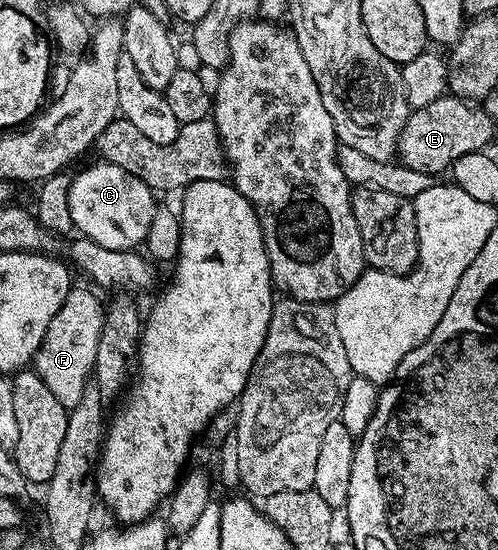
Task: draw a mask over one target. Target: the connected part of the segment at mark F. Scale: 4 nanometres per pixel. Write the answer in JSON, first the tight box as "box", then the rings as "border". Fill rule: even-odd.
{"box":[33,287,105,411],"border":[[[73,287],[69,291],[69,295],[65,295],[65,303],[61,303],[61,311],[57,311],[57,315],[53,315],[53,323],[49,323],[49,331],[45,331],[45,339],[35,353],[33,362],[33,372],[41,379],[41,383],[45,383],[45,387],[49,387],[49,391],[53,391],[57,403],[61,403],[61,407],[65,407],[69,411],[73,407],[77,407],[81,395],[85,395],[85,387],[92,380],[97,359],[97,339],[101,339],[103,330],[105,305],[102,300],[99,302],[98,295],[100,296],[100,294],[94,288],[91,289]]]}

